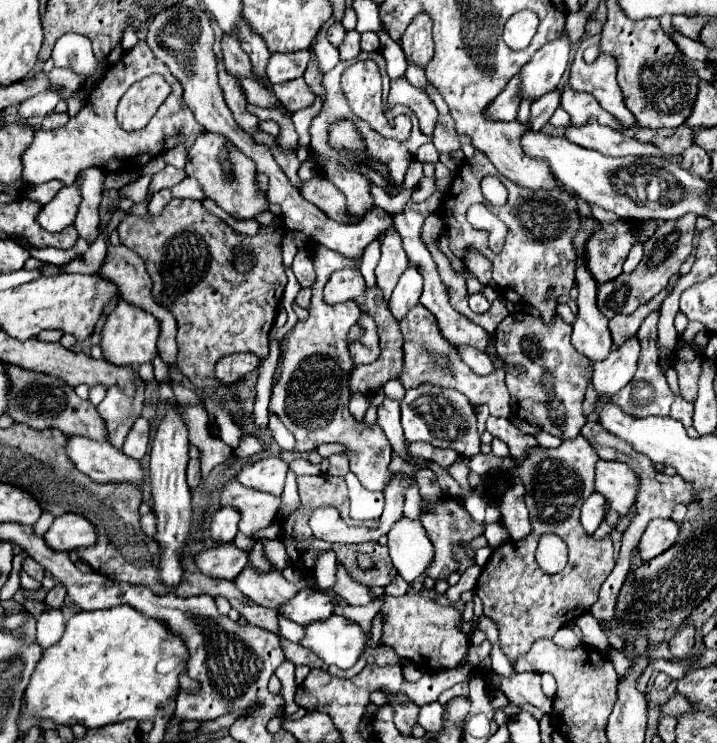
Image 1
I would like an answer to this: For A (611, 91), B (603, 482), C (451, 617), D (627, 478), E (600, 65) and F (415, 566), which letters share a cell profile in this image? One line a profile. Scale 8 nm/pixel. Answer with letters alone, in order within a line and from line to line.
A E
B D
C
F

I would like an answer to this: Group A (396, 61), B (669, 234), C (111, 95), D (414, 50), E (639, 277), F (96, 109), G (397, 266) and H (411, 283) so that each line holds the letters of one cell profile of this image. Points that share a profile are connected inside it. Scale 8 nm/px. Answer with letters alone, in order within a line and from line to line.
A
B E
C F
D
G
H

